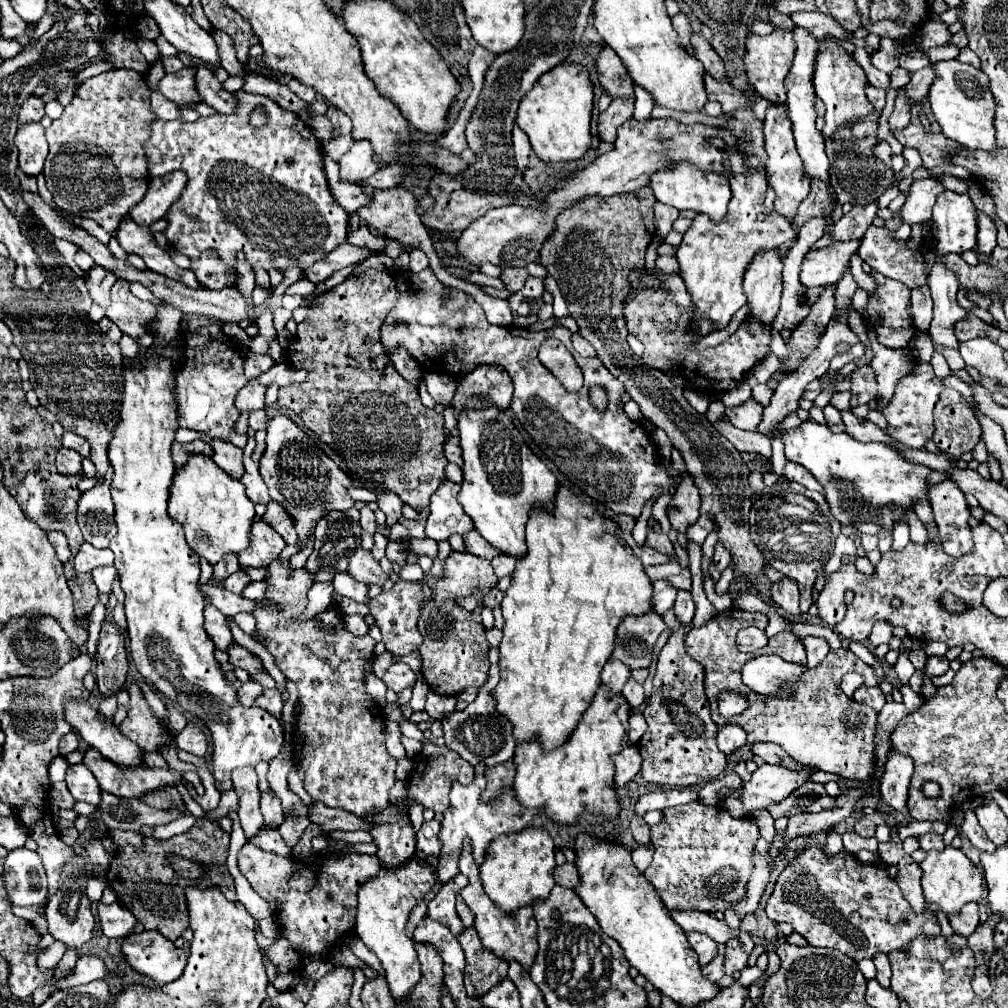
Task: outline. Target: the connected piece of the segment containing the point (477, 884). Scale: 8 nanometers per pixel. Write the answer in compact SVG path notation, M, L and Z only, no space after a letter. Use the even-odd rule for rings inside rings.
M466 840L466 844L464 844L458 868L470 880L468 886L464 886L460 890L460 896L470 906L470 910L476 914L474 928L476 928L482 944L486 944L486 948L490 948L496 956L506 958L506 960L518 960L524 968L530 968L534 962L534 956L536 956L536 948L538 948L538 944L536 944L536 920L532 914L532 906L522 906L518 912L512 912L512 914L498 910L498 906L486 896L486 892L482 888L480 870L478 870L476 860L472 858L472 852L470 852L470 840Z

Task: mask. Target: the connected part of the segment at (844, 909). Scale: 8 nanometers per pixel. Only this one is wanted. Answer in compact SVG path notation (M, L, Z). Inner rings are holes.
M822 846L804 848L786 862L786 868L776 878L774 892L766 902L766 916L774 922L788 922L806 938L810 946L836 948L856 962L862 958L872 958L878 952L890 954L894 950L904 950L922 932L940 934L938 920L930 912L926 912L926 916L918 916L910 904L906 904L898 882L888 876L886 864L864 864L846 850L828 858Z

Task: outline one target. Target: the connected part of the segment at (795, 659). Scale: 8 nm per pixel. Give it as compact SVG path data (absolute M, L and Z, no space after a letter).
M780 632L770 638L770 644L756 654L776 654L786 662L806 666L806 652L802 642L792 634L792 632Z

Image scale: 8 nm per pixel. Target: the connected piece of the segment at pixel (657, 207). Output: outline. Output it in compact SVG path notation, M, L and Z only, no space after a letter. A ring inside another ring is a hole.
M657 201L654 205L654 215L656 235L665 239L666 234L672 230L674 220L678 218L678 210L676 208L670 208L670 206L664 206L662 202Z

